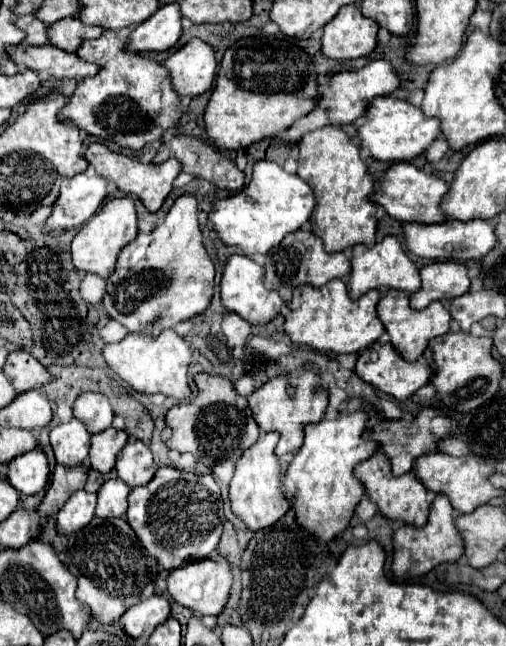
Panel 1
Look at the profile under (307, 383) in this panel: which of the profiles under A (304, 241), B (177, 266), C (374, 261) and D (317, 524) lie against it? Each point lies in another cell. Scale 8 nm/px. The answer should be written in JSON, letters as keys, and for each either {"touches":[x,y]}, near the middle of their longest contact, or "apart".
{"A":"apart","B":"apart","C":"apart","D":{"touches":[304,432]}}

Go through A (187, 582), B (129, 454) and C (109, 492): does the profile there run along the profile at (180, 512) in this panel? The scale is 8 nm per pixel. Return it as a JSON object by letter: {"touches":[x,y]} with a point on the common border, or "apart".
{"A":{"touches":[192,561]},"B":{"touches":[148,482]},"C":{"touches":[127,502]}}

